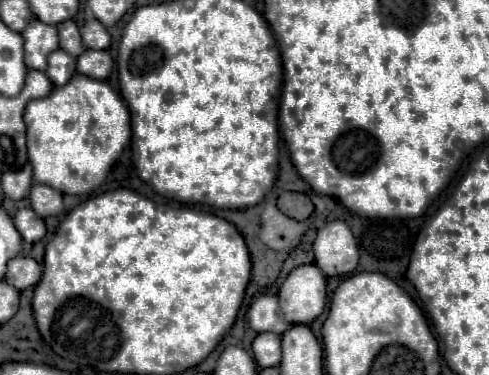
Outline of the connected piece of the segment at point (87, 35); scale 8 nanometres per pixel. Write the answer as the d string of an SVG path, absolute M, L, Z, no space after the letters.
M89 19L83 29L81 29L81 37L83 37L83 45L87 49L107 49L111 43L111 37L107 33L107 29L103 27L101 21L97 19Z

